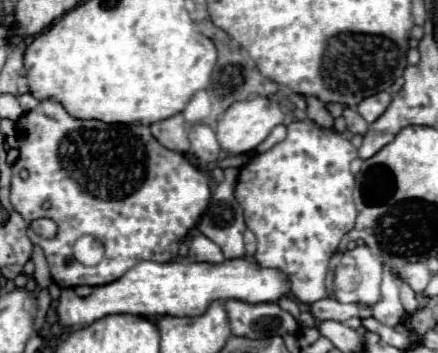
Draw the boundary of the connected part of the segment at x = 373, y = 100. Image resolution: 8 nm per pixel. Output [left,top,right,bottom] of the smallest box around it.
[357,91,391,123]

